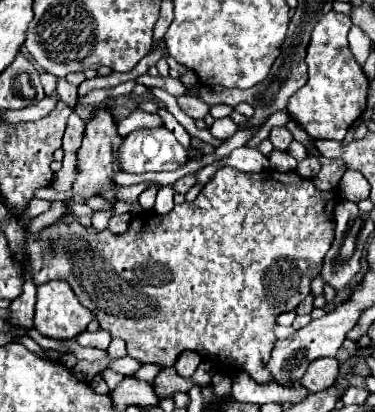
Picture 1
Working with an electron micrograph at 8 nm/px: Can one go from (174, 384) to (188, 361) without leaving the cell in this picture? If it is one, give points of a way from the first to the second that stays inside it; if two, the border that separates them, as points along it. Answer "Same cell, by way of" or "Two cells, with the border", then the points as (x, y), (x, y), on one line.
Two cells, with the border (177, 367), (178, 375), (180, 377), (184, 377), (185, 380), (194, 379)

